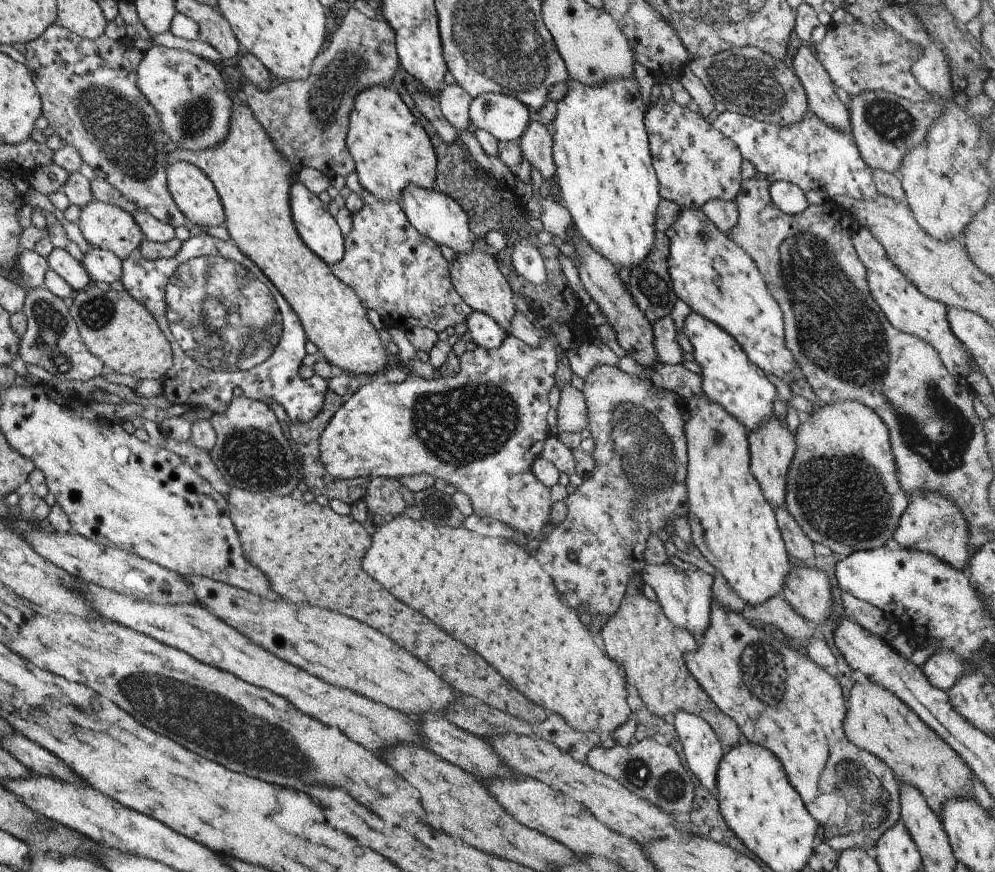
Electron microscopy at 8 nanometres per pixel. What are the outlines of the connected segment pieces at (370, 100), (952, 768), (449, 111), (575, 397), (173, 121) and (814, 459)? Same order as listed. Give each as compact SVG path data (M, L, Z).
M371 85L360 90L352 100L352 109L348 112L348 127L344 138L345 146L354 162L360 185L375 198L382 201L400 202L401 191L407 185L421 188L433 188L436 175L436 156L429 137L412 110L401 100L393 88L385 85Z
M855 682L847 694L845 718L842 720L845 738L857 748L875 755L884 762L897 777L898 782L914 786L925 799L927 806L937 814L942 802L953 797L973 798L971 774L962 758L946 743L943 742L924 722L892 692L883 689L876 682L867 684Z
M457 83L446 84L441 90L435 93L440 106L441 114L456 132L467 128L469 124L468 106L471 97Z
M572 385L560 388L556 408L556 428L559 432L581 432L587 422L587 409L583 393Z
M153 45L137 65L136 85L157 112L161 132L179 149L207 149L226 137L233 104L211 61L182 49Z
M851 399L827 403L826 405L815 408L812 412L804 415L804 417L799 420L799 425L796 428L794 437L796 440L795 452L789 463L785 479L786 491L784 496L784 509L799 525L802 533L805 534L810 541L827 546L834 555L840 558L844 558L855 551L866 551L867 549L874 549L885 544L891 544L893 531L897 528L898 520L907 506L908 498L897 480L894 460L890 449L888 430L877 414L868 406Z

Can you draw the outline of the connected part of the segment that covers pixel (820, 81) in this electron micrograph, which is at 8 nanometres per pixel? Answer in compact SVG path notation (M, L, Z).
M807 45L797 48L791 69L804 88L808 109L829 126L850 134L847 106L839 101L835 85Z

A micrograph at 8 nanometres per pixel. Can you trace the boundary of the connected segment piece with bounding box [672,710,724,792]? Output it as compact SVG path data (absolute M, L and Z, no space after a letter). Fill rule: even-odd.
M678 710L673 716L672 727L675 737L681 742L688 771L701 786L715 792L716 770L724 753L717 735L707 722L693 713Z

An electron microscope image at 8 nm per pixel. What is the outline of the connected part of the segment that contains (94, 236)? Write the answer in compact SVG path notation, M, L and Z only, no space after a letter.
M91 200L80 207L75 223L89 246L111 251L121 260L144 239L131 214L101 201Z

